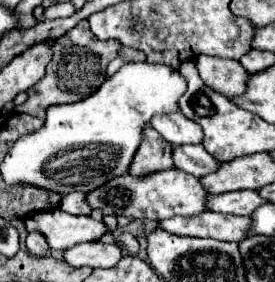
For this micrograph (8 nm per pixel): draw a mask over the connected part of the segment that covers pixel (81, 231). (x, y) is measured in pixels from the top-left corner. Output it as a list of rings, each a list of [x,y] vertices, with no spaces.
[[[60,210],[36,212],[24,220],[26,232],[40,232],[48,246],[56,252],[64,252],[80,242],[100,240],[106,234],[104,222],[96,222],[90,216],[72,216]]]

